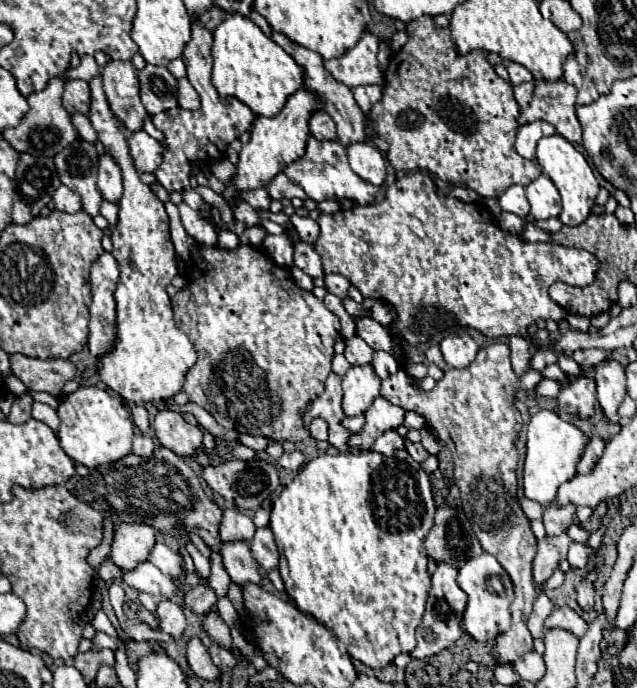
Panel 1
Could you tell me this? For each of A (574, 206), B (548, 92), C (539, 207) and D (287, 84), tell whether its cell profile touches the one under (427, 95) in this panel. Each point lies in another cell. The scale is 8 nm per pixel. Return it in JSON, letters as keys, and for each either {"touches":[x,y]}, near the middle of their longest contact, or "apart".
{"A":{"touches":[539,165]},"B":{"touches":[518,116]},"C":{"touches":[533,179]},"D":"apart"}

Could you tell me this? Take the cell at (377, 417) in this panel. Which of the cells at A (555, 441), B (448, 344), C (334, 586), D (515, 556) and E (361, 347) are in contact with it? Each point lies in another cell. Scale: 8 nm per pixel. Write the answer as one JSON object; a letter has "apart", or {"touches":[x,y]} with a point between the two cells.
{"A":"apart","B":"apart","C":{"touches":[360,450]},"D":{"touches":[393,403]},"E":"apart"}

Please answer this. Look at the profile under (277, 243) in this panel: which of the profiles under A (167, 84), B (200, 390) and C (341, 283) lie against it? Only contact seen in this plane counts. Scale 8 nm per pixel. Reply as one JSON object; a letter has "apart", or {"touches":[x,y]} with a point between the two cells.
{"A":"apart","B":{"touches":[274,261]},"C":"apart"}

